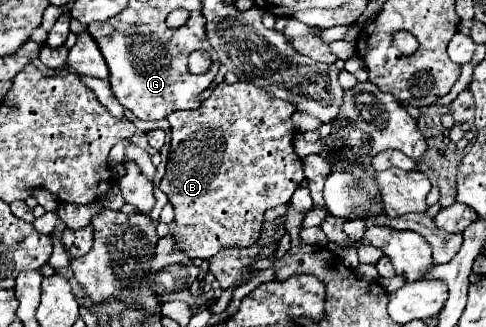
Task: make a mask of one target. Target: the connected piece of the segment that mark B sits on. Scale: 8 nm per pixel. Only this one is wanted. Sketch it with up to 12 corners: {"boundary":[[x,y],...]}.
{"boundary":[[221,82],[167,116],[191,260],[259,240],[305,180],[295,104]]}

